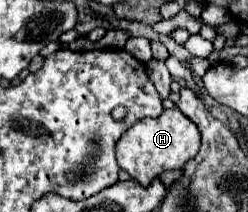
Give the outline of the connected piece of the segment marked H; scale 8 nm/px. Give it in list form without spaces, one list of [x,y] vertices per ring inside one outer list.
[[[165,109],[155,119],[141,119],[137,121],[115,145],[117,151],[117,163],[121,169],[125,169],[135,181],[139,181],[143,187],[149,185],[155,177],[159,177],[163,171],[181,169],[189,159],[193,159],[201,145],[201,133],[197,125],[187,119],[179,109]]]

